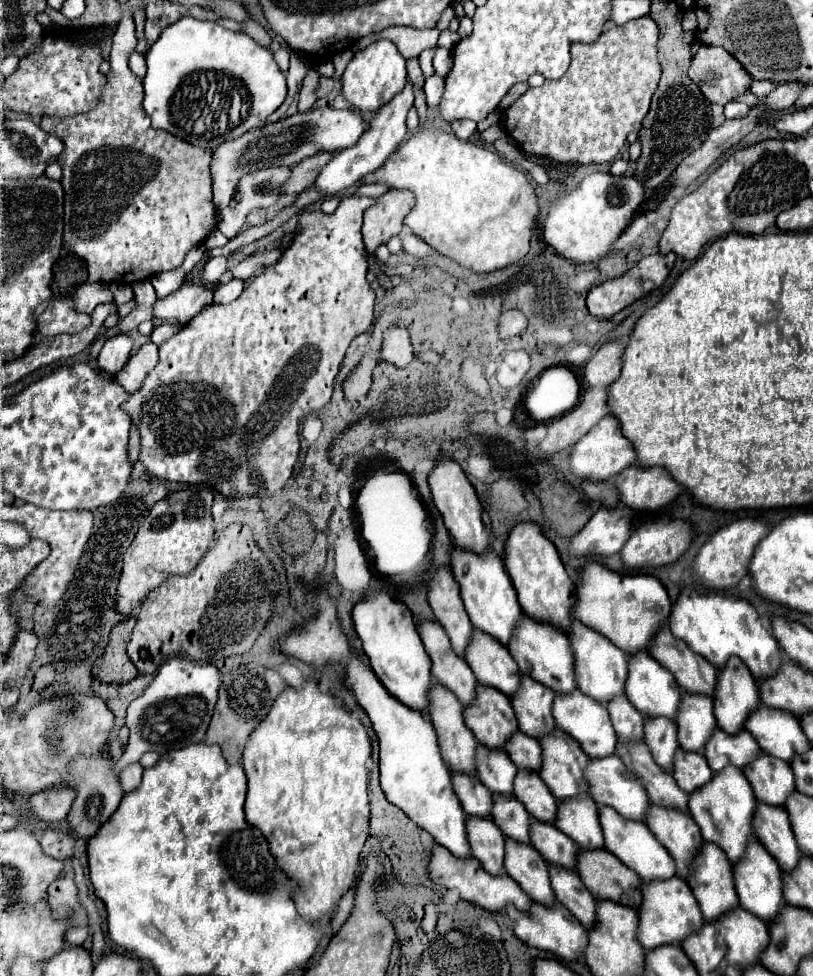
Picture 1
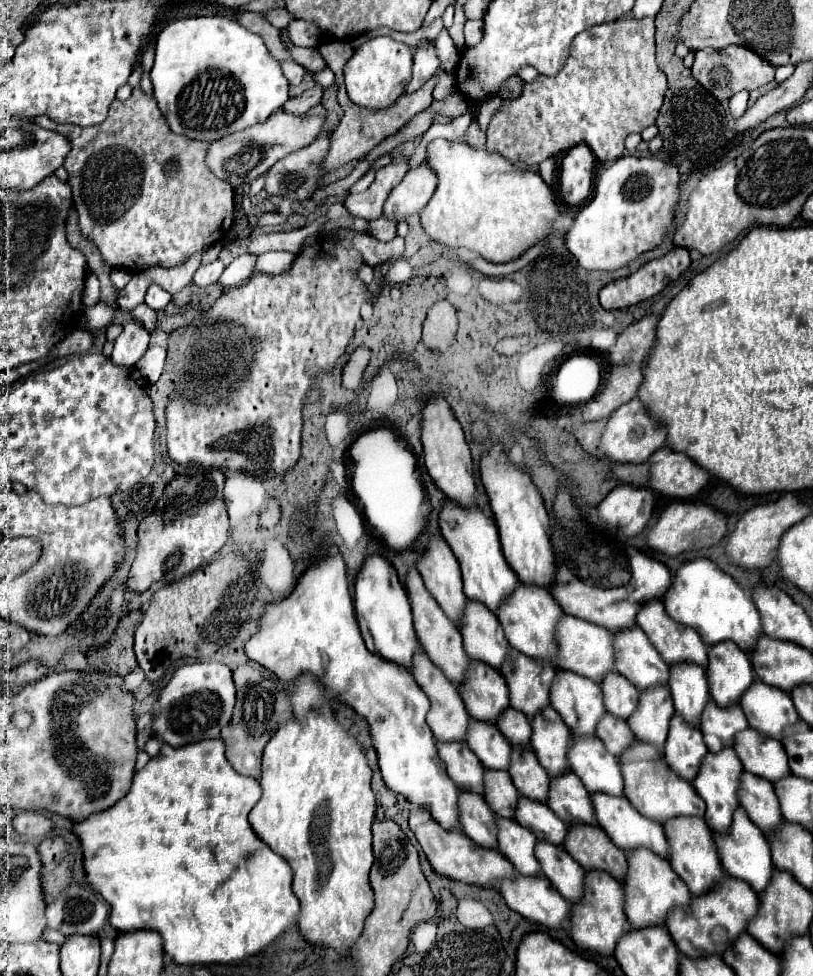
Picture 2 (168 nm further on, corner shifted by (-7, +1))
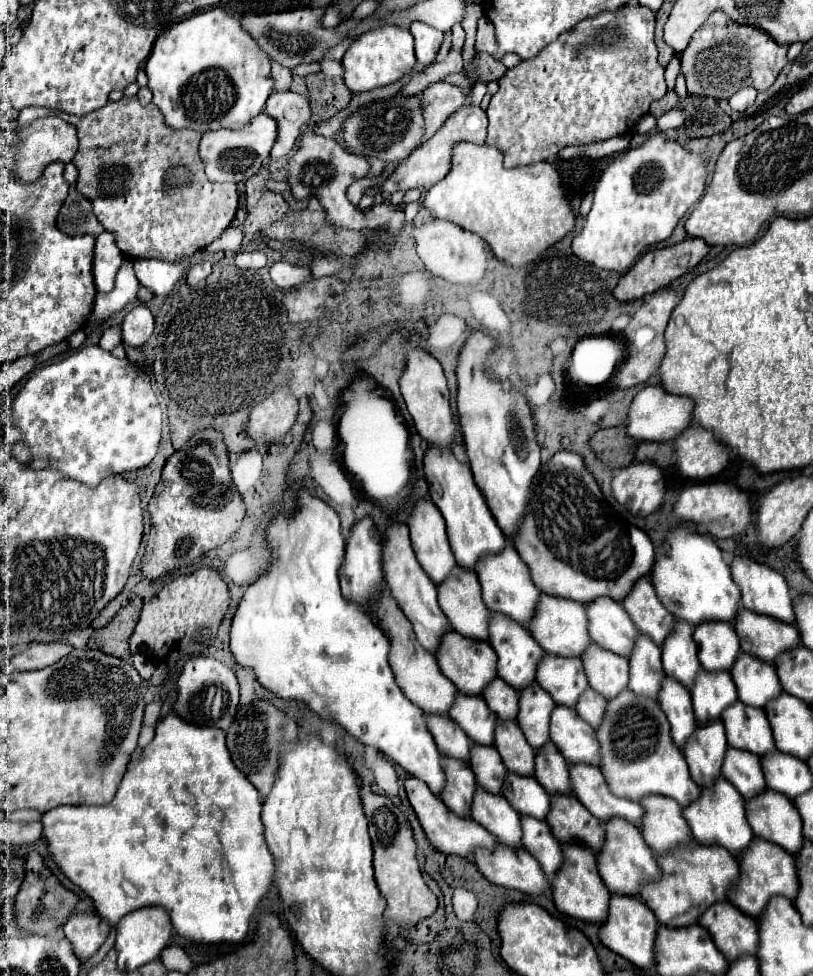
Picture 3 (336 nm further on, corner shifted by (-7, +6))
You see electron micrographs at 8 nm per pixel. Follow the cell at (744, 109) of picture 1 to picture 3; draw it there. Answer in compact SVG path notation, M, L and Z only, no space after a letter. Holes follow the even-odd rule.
M742 88L742 90L736 92L728 102L730 102L732 110L736 110L736 112L746 112L746 108L752 106L754 98L756 98L756 90L754 90L754 88Z

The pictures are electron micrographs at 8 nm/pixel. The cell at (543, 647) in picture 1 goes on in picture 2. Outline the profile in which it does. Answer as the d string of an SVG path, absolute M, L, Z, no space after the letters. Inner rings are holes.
M518 581L512 595L508 595L508 599L504 599L502 605L498 607L496 617L498 617L498 621L504 629L504 635L512 647L516 647L518 651L522 651L528 657L552 661L554 651L556 651L554 629L556 629L558 619L562 617L562 609L552 599L550 591L546 591L538 585L528 585L528 583Z

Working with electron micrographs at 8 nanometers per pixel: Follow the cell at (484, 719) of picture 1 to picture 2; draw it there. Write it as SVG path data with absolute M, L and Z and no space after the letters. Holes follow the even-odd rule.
M470 661L466 679L458 685L460 697L470 717L478 721L496 721L510 705L506 681L500 671L486 667L482 661Z

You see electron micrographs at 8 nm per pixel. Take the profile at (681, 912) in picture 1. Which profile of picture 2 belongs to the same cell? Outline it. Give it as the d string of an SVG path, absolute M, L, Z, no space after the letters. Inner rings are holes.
M638 847L636 851L626 853L626 859L628 859L628 871L622 881L624 909L634 929L642 929L648 925L664 925L664 919L672 911L672 907L676 905L688 907L692 895L684 885L684 881L670 869L670 863L666 859L662 857L658 859L658 855L654 855L646 847Z

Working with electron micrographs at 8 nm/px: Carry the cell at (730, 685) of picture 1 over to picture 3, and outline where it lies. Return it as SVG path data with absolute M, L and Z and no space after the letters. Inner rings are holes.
M704 622L694 632L698 660L706 672L728 672L740 656L740 642L732 624Z

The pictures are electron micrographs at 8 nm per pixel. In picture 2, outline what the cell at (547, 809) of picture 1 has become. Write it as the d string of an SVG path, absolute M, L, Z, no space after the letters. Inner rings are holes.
M512 747L508 773L520 795L534 801L546 801L550 779L544 767L538 763L534 751L528 747Z

